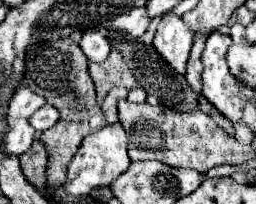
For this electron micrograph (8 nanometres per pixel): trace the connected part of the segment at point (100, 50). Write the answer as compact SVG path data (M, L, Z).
M97 29L85 31L83 37L81 37L81 41L79 41L79 47L83 49L83 53L85 53L85 57L89 61L97 61L97 63L105 61L107 55L109 55L109 49L111 49L105 33L97 31Z

